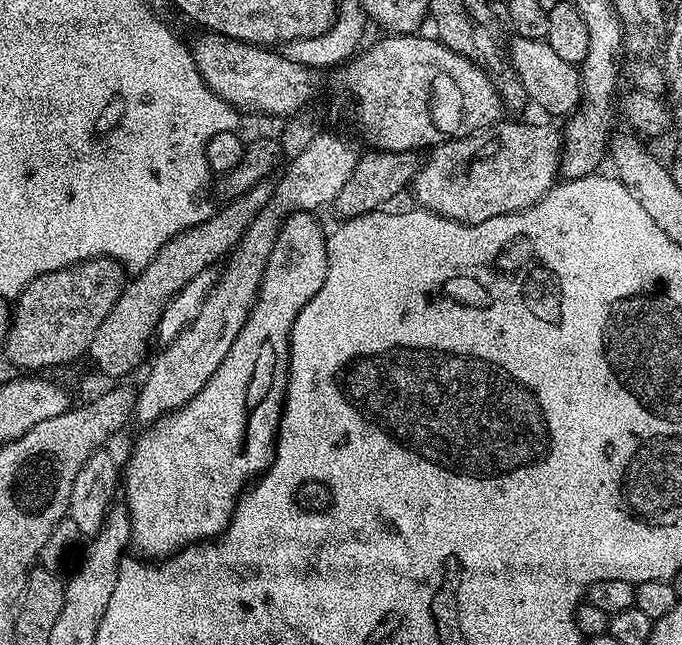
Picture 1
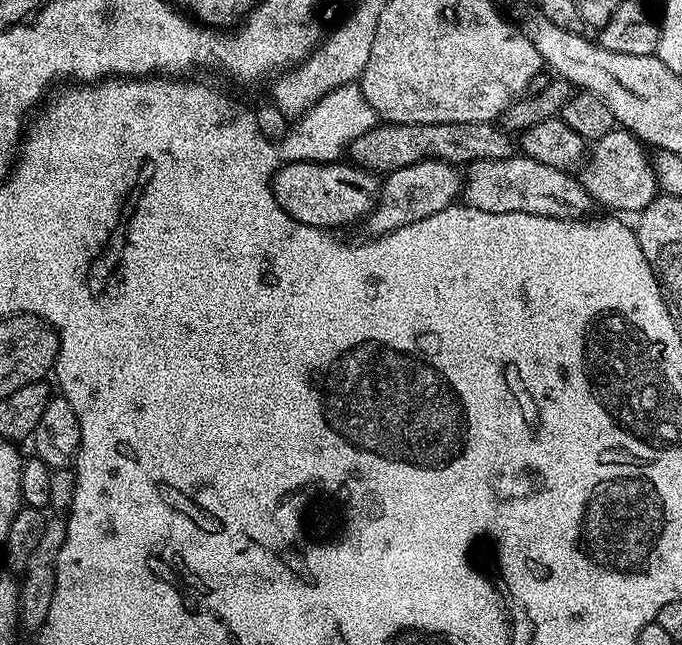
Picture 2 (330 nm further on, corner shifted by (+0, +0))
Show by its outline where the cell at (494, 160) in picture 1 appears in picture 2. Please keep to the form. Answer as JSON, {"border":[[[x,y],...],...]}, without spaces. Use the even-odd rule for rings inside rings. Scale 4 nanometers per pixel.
{"border":[[[622,127],[606,133],[591,145],[578,179],[597,205],[613,208],[616,214],[639,214],[658,195],[656,171],[652,168],[649,149],[633,132]]]}

